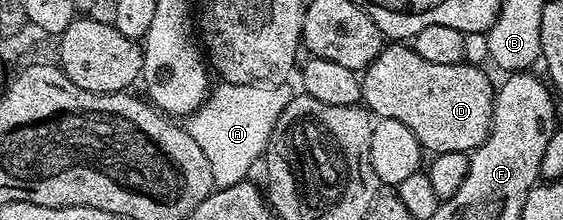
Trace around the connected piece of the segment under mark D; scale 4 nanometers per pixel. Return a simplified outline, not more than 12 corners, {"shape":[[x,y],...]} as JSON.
{"shape":[[383,45],[361,71],[371,115],[431,155],[490,135],[496,86],[480,67]]}

